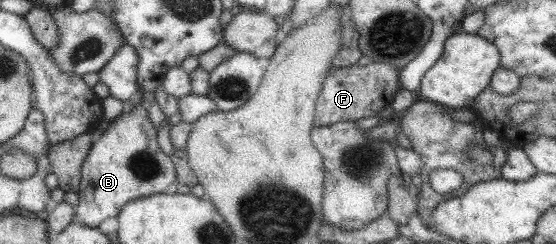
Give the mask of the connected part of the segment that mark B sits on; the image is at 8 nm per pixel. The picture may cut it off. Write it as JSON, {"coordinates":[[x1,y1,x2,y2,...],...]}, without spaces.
{"coordinates":[[135,104,135,108,132,109,128,107,124,114,108,121,105,130,98,140,90,146,80,170,80,186,77,192,78,205,75,207,74,221,90,228,97,228,98,224,106,218,118,215,125,202,170,191,172,190,170,184,176,184,172,158,164,154,158,147,157,129,148,119,148,113,141,104]]}

